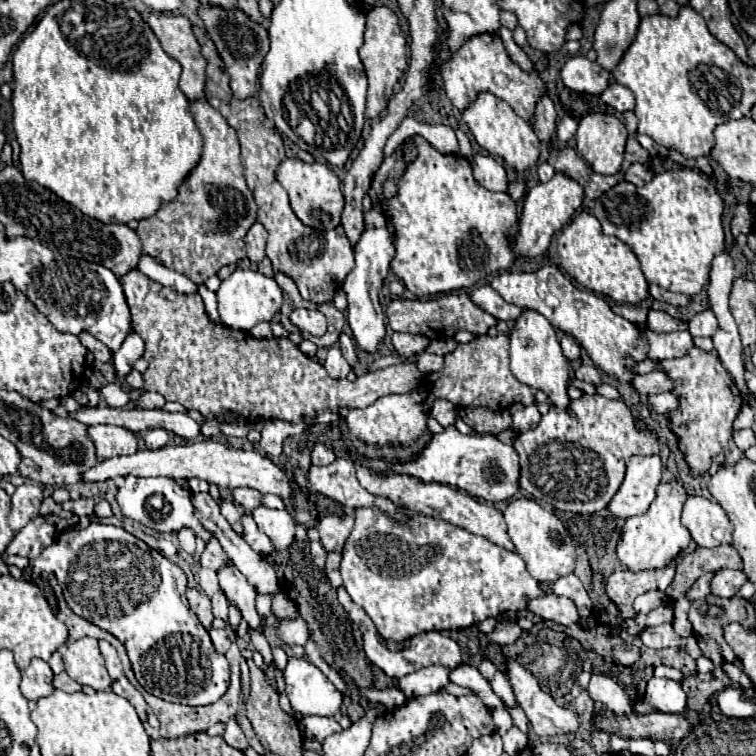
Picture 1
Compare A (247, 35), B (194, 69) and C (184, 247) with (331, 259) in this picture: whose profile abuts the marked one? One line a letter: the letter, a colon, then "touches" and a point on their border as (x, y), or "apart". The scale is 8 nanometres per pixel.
A: touches (224, 67)
B: touches (203, 58)
C: touches (240, 152)

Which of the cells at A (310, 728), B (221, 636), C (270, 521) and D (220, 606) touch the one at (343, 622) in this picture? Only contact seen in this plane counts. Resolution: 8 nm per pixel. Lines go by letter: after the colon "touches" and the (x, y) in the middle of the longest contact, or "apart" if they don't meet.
A: apart
B: apart
C: touches (286, 546)
D: apart

